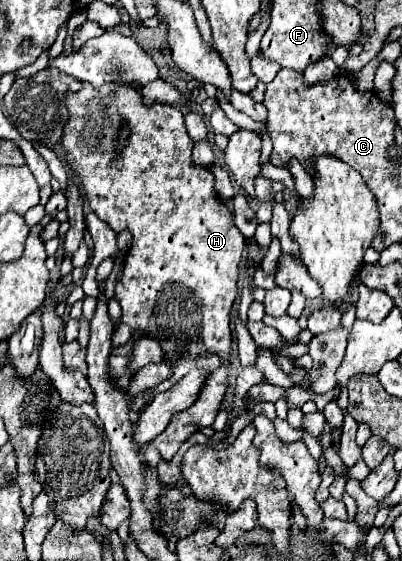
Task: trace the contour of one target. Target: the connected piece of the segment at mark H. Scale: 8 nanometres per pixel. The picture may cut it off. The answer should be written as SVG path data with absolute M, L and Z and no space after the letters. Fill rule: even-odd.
M110 82L100 88L92 88L92 84L82 84L80 92L68 94L68 112L70 122L68 130L64 130L62 146L68 156L70 172L80 184L86 202L100 220L104 220L116 234L122 230L132 232L132 244L124 258L124 272L116 284L116 298L122 306L122 324L114 332L112 346L126 344L132 334L140 330L162 344L168 364L174 364L180 358L198 358L206 354L218 354L222 358L222 366L210 374L194 406L184 414L176 414L168 428L152 440L162 460L168 462L178 452L180 444L186 442L194 432L214 424L214 418L222 406L226 394L226 376L230 368L228 350L232 344L230 308L236 298L238 266L246 240L234 226L230 210L218 202L210 168L192 164L194 142L188 136L184 116L176 106L154 104L146 108L142 104L138 84ZM80 106L86 106L90 110L90 116L84 124L80 124ZM124 122L130 126L130 140L126 148L116 154L114 142Z

